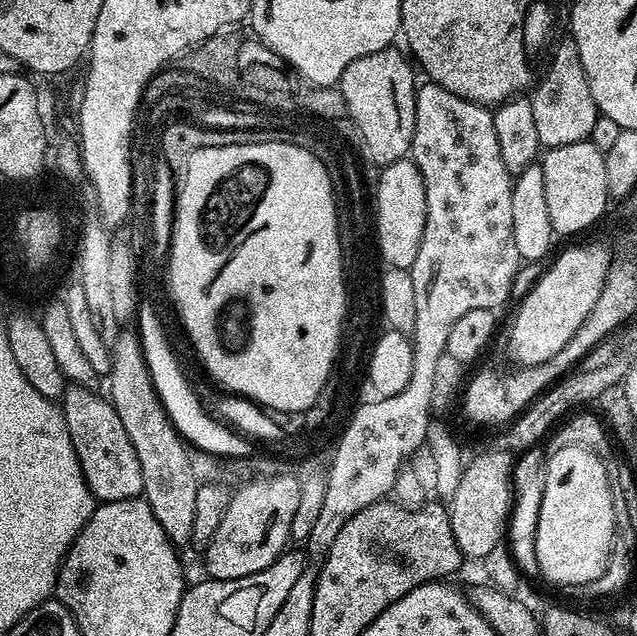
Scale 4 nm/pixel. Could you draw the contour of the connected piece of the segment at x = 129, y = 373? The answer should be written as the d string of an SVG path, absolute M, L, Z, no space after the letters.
M120 331L119 337L111 347L111 370L105 380L105 388L109 393L111 405L117 410L117 418L121 418L121 426L125 426L125 434L129 434L129 442L133 442L133 450L137 450L137 462L141 462L141 478L143 479L143 496L147 505L157 514L157 522L161 522L161 530L176 546L182 546L191 540L193 530L193 509L197 506L197 490L199 484L195 480L195 472L191 469L191 460L187 457L188 445L178 430L171 424L166 408L154 388L151 371L143 356L140 337L134 331Z

